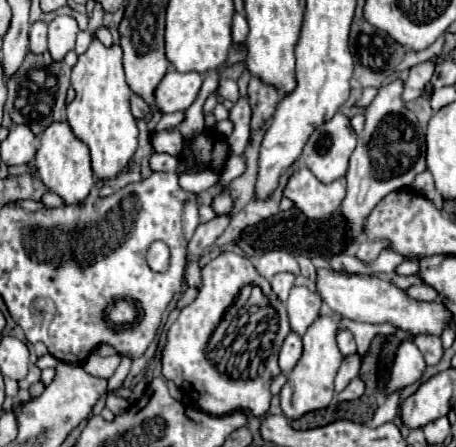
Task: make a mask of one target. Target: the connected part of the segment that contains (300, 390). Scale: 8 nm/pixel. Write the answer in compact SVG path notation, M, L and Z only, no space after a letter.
M319 316L311 326L309 330L305 332L305 336L301 338L303 340L303 356L301 360L297 362L297 366L291 370L289 378L287 378L287 384L283 386L281 390L281 410L283 414L289 418L289 420L295 420L307 412L313 412L313 410L319 410L319 408L327 408L331 398L333 398L333 380L335 380L335 374L341 366L341 352L337 348L337 340L335 336L341 332L341 330L349 330L353 336L355 336L355 342L357 342L357 350L369 350L369 344L371 340L381 334L381 336L389 336L389 334L395 334L397 328L393 328L391 324L363 324L363 322L353 322L353 320L347 320L347 318L341 318L341 316Z

